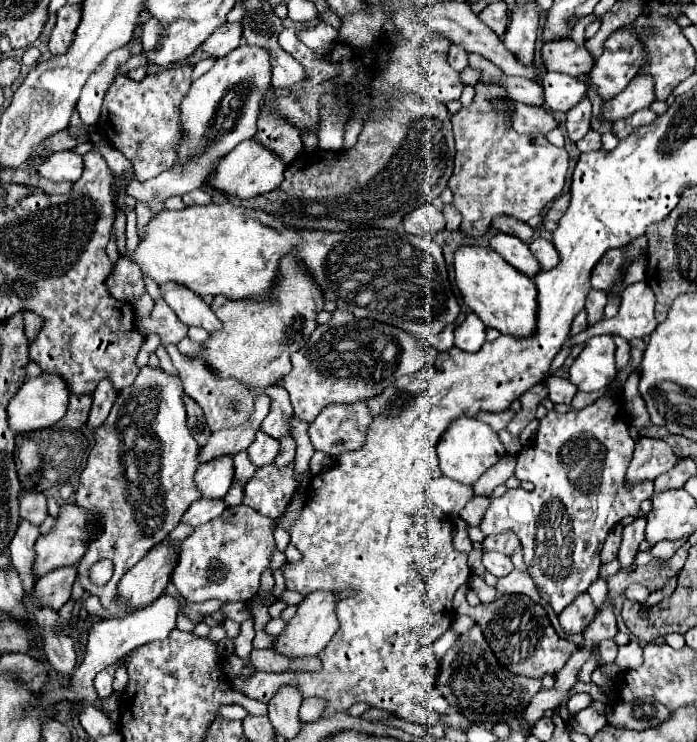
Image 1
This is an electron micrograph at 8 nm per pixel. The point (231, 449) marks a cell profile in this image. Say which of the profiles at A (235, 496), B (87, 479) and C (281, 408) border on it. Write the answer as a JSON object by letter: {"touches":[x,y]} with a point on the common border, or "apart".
{"A":"apart","B":{"touches":[197,455]},"C":{"touches":[269,407]}}

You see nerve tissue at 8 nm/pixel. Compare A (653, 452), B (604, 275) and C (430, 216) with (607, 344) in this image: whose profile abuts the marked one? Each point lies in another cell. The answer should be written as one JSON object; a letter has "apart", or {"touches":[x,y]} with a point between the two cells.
{"A":"apart","B":"apart","C":"apart"}

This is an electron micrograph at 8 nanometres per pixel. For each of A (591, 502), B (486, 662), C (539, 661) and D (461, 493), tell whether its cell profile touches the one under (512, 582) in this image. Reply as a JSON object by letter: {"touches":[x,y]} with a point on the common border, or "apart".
{"A":{"touches":[531,575]},"B":"apart","C":{"touches":[524,595]},"D":"apart"}

